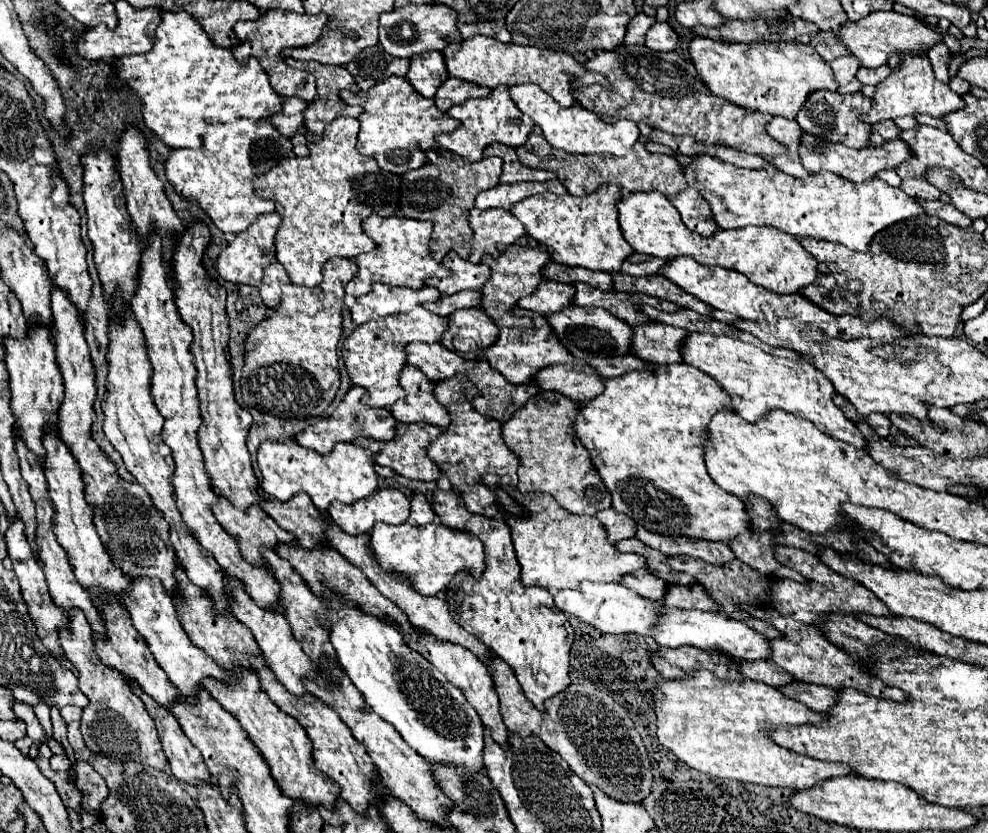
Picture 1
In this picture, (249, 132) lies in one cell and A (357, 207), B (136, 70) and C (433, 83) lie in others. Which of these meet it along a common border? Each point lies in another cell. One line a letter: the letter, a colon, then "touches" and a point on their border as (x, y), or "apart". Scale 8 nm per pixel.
A: touches (263, 174)
B: touches (220, 124)
C: apart

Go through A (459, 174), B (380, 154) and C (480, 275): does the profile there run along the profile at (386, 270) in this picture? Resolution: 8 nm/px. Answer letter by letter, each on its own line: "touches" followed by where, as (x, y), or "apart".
A: touches (431, 234)
B: apart
C: touches (441, 277)

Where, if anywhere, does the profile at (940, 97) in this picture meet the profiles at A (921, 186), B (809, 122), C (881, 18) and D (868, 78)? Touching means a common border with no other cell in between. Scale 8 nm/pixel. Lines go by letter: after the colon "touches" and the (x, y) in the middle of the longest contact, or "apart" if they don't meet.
A: apart
B: touches (867, 113)
C: touches (913, 57)
D: touches (883, 79)

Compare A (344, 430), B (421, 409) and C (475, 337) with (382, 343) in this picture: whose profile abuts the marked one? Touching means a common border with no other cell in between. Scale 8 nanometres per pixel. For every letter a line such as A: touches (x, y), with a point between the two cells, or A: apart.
A: touches (367, 403)
B: touches (401, 386)
C: touches (445, 332)

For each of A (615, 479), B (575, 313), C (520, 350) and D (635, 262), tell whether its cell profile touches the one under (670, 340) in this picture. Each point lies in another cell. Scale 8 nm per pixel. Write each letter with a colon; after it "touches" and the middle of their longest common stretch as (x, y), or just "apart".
A: touches (669, 365)
B: touches (634, 339)
C: apart
D: apart

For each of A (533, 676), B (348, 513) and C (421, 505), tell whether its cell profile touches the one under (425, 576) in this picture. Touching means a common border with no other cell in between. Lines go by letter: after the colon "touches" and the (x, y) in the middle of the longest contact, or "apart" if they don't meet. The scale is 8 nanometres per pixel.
A: touches (480, 543)
B: touches (388, 523)
C: touches (419, 525)

